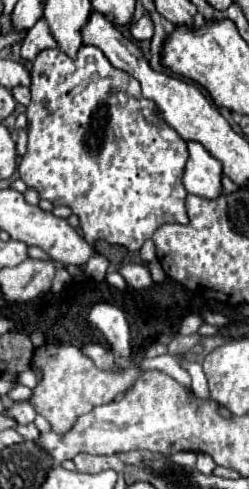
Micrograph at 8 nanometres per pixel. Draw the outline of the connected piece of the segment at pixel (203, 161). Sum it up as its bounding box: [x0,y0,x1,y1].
[184,142,222,200]

